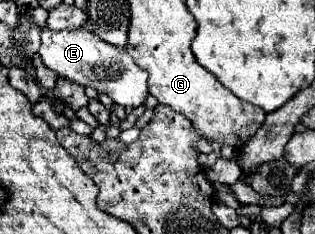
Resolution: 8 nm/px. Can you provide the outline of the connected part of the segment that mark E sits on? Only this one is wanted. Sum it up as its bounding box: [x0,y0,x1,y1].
[40,29,148,107]

